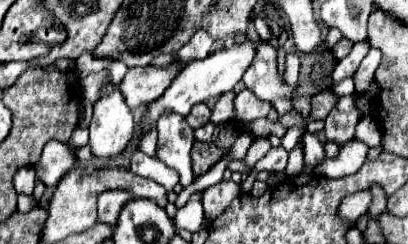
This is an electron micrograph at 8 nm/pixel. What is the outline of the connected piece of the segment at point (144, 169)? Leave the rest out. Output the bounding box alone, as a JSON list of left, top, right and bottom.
[129,150,179,190]

